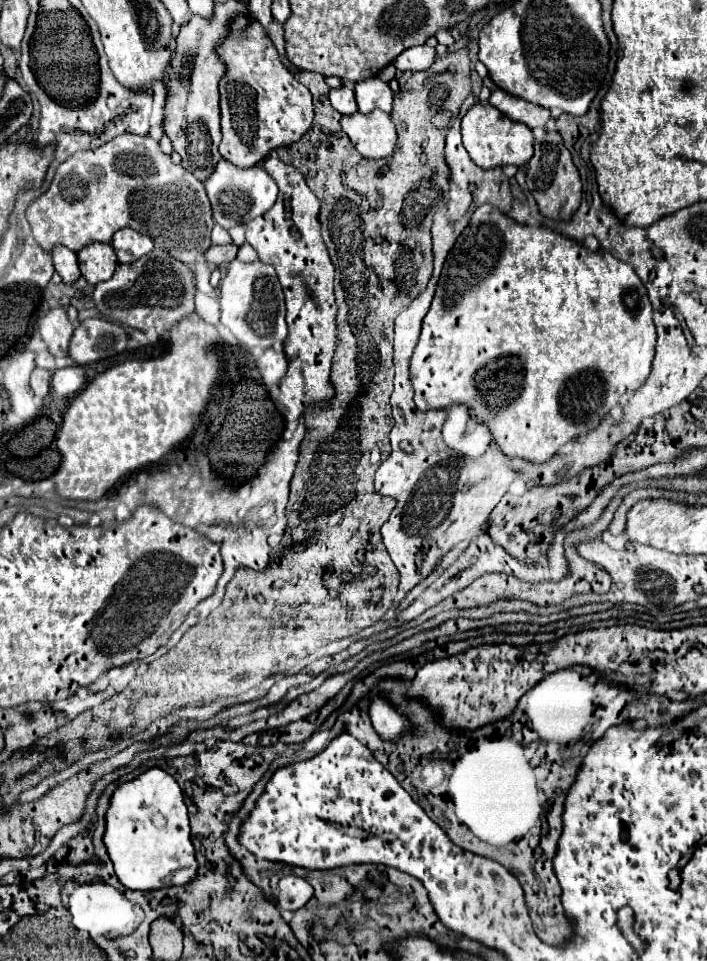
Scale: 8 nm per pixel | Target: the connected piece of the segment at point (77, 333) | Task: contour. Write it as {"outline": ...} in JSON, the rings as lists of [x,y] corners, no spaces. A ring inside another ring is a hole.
{"outline":[[[88,318],[74,330],[70,342],[70,356],[76,364],[86,366],[124,352],[128,346],[128,334],[122,324],[106,318]]]}

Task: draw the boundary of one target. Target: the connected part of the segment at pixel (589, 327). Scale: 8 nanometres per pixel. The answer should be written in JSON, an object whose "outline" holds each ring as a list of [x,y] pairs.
{"outline":[[[484,204],[474,212],[470,224],[450,250],[438,280],[438,288],[434,292],[432,306],[422,322],[422,334],[410,360],[414,402],[416,408],[422,412],[448,410],[454,404],[462,404],[472,412],[472,416],[478,422],[484,422],[488,426],[492,444],[496,444],[508,458],[524,458],[534,464],[542,464],[548,458],[552,458],[554,452],[566,442],[594,430],[606,418],[606,414],[620,402],[620,396],[638,390],[646,382],[652,370],[654,344],[656,344],[656,328],[652,322],[652,304],[648,300],[646,286],[640,282],[632,266],[616,260],[608,252],[604,254],[590,252],[586,246],[570,238],[564,238],[554,230],[520,224],[514,218],[502,214],[496,206]]]}

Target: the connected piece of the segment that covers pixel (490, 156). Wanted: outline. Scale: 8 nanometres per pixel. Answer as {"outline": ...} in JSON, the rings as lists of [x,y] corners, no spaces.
{"outline":[[[474,104],[462,118],[462,144],[468,150],[474,164],[484,170],[502,168],[508,164],[516,168],[526,166],[534,154],[532,142],[534,142],[532,130],[526,124],[506,118],[490,104]]]}

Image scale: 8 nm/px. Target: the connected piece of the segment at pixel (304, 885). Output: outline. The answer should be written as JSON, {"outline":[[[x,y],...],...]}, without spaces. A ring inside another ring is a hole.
{"outline":[[[288,874],[280,882],[280,892],[278,892],[278,906],[282,912],[290,914],[300,910],[314,894],[310,882],[304,876],[298,874]]]}

